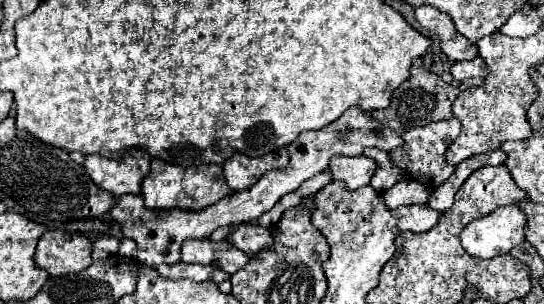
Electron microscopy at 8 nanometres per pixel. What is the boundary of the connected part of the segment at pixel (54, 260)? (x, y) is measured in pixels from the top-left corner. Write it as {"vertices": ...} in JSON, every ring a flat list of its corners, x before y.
{"vertices":[[47,231,37,245,35,265,49,275,65,275,87,269,91,259,91,239,83,233]]}

